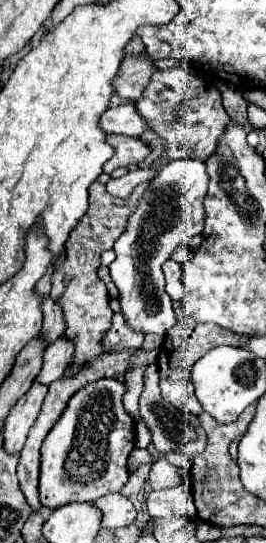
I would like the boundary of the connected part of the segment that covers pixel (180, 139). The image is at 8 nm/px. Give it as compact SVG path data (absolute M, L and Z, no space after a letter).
M187 68L155 72L151 84L137 100L137 110L149 122L151 130L155 130L167 142L163 154L167 158L207 160L211 154L215 154L217 142L229 124L229 116L221 104L219 90Z

